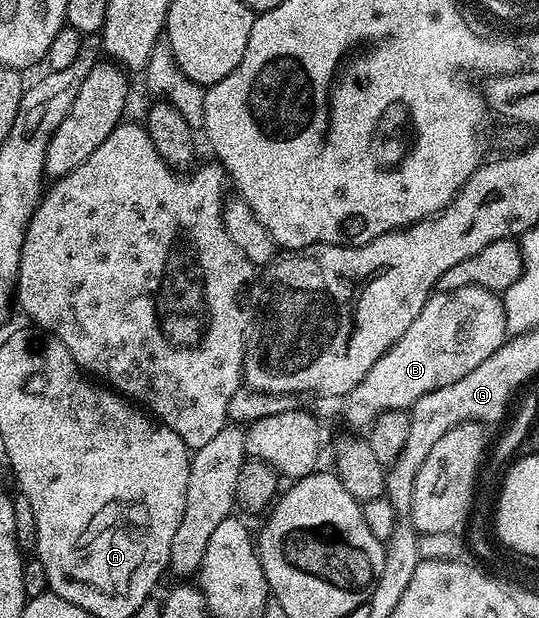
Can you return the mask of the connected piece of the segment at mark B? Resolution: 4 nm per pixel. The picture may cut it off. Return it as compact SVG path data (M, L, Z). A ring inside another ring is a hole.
M482 287L437 291L419 309L419 317L411 321L407 333L344 396L346 421L353 427L368 429L384 411L408 412L419 397L467 377L471 369L498 351L506 338L505 304L500 294Z

